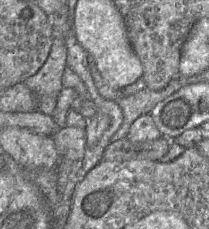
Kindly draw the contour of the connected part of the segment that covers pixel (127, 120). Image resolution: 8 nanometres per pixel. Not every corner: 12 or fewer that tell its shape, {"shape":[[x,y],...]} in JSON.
{"shape":[[172,79],[161,90],[146,87],[112,100],[123,121],[110,142],[126,137],[132,123],[159,102],[184,86]]}

